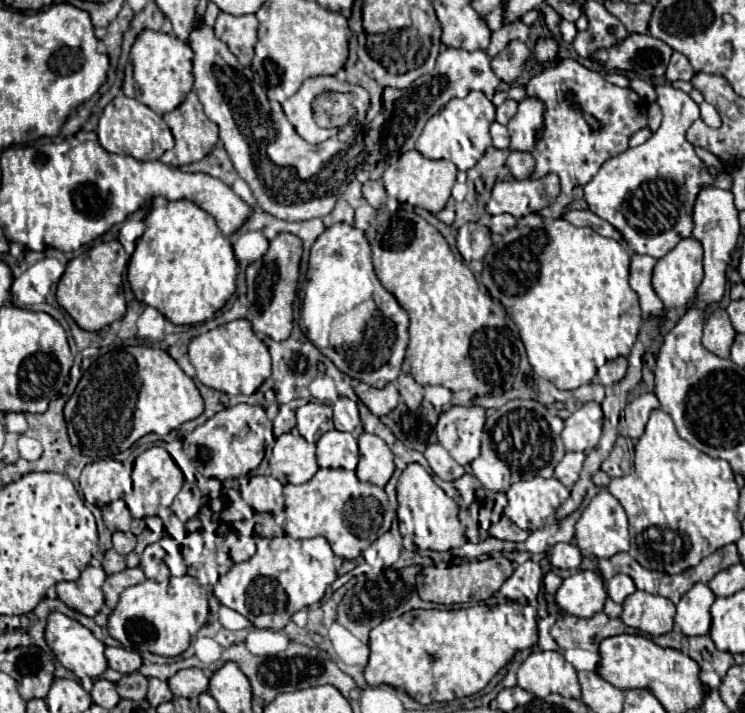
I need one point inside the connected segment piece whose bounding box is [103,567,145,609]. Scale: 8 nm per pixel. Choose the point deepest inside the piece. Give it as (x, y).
(115, 585)

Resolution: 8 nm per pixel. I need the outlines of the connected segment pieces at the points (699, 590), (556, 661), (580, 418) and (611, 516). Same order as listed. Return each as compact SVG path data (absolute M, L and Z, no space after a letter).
M705 583L693 585L676 605L674 626L687 637L707 635L711 629L711 605L715 601L713 591Z
M535 651L519 667L517 685L537 697L559 693L563 697L581 697L579 681L571 663L559 651Z
M597 401L585 403L567 421L561 433L567 451L591 451L603 435L603 411Z
M607 489L599 491L591 499L591 503L583 509L579 521L575 523L575 543L581 549L583 559L591 559L591 557L603 559L629 549L629 525L627 525L625 509Z

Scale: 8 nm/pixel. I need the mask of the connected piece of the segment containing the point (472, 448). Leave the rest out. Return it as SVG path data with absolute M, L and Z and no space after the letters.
M455 405L441 413L437 423L439 443L459 465L469 465L481 453L485 417L485 409L479 405Z

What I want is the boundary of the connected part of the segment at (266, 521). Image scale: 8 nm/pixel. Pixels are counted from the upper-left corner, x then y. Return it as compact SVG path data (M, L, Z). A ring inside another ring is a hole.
M271 513L262 514L261 520L259 520L254 527L254 533L256 532L258 536L269 539L288 535L276 521L276 516L278 515Z

